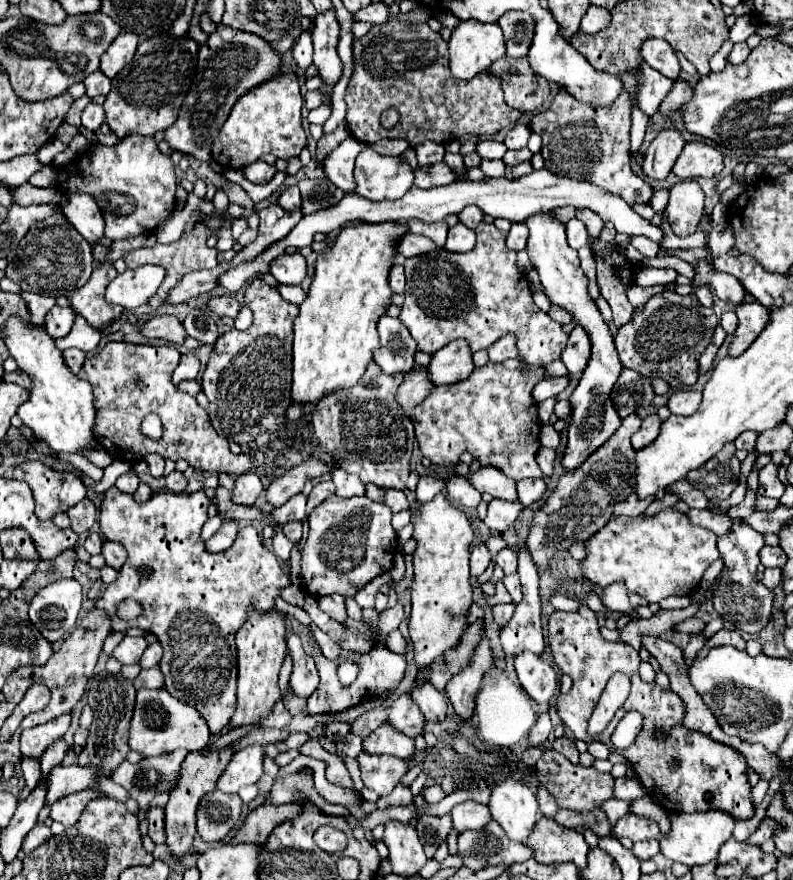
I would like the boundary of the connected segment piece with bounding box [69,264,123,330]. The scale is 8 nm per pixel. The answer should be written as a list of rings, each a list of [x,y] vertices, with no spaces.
[[[111,264],[97,266],[89,282],[77,288],[73,294],[69,294],[71,308],[97,330],[119,321],[122,315],[122,306],[111,305],[103,296],[107,284],[113,278],[115,278],[115,268]]]

